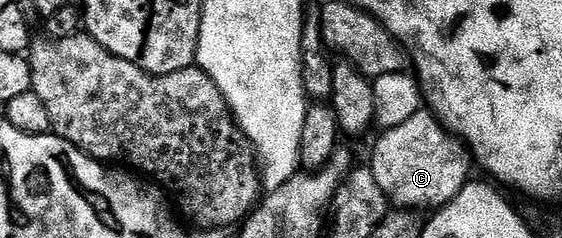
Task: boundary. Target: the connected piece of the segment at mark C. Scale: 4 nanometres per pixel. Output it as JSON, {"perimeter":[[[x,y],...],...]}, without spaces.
{"perimeter":[[[420,111],[400,126],[382,130],[378,135],[369,166],[392,206],[412,211],[434,210],[452,201],[468,184],[468,158],[455,153],[452,138],[434,113]]]}

